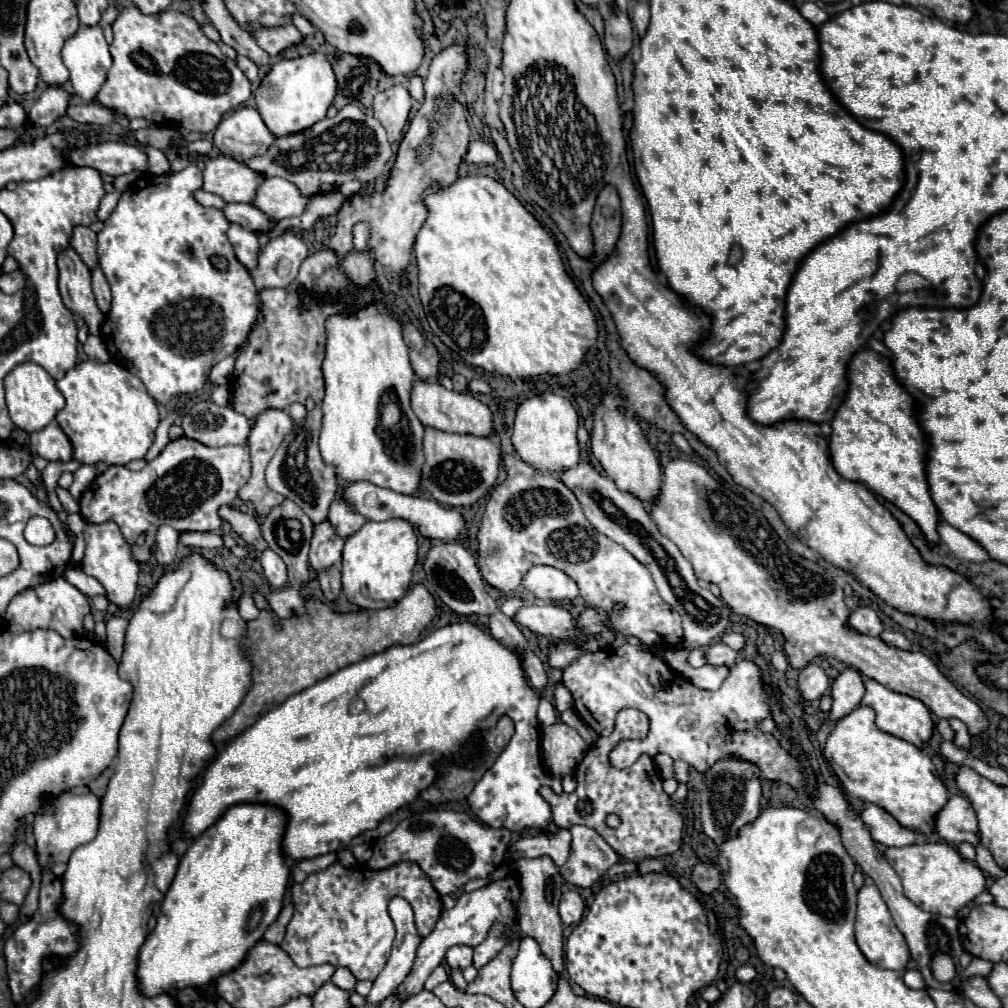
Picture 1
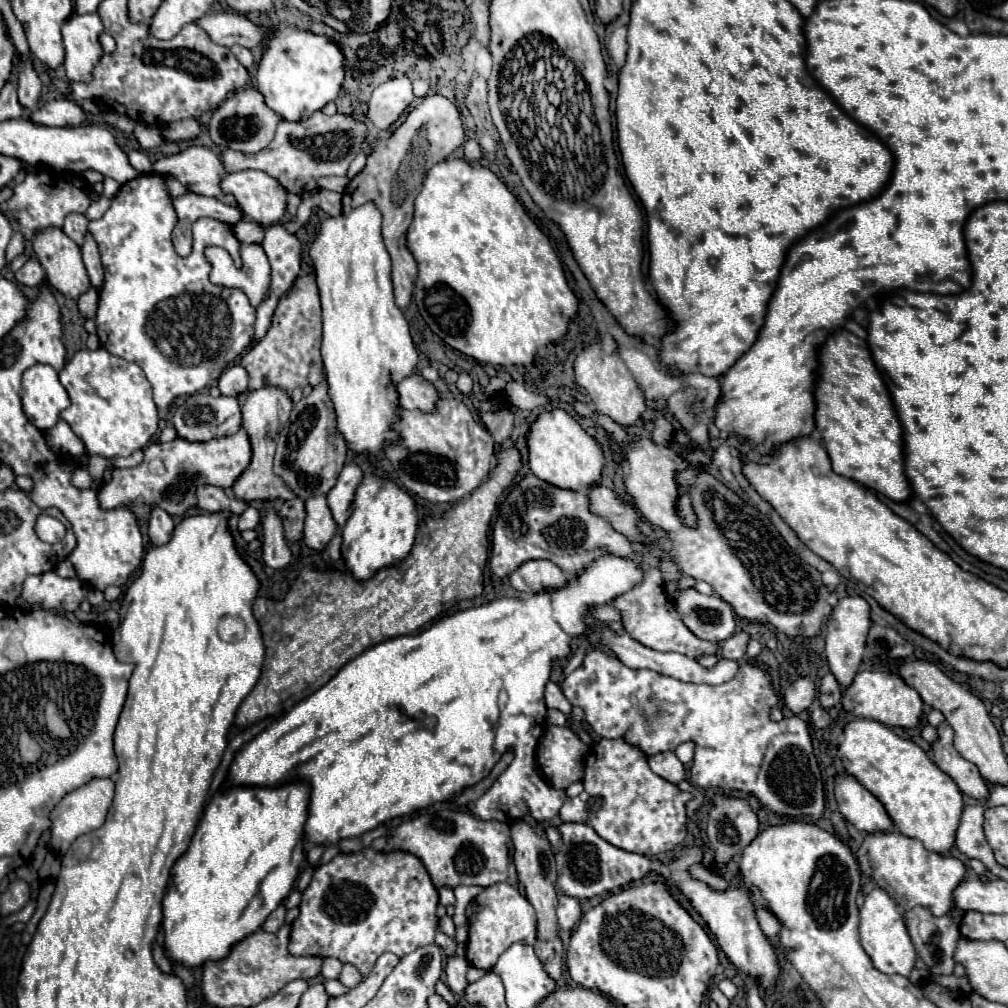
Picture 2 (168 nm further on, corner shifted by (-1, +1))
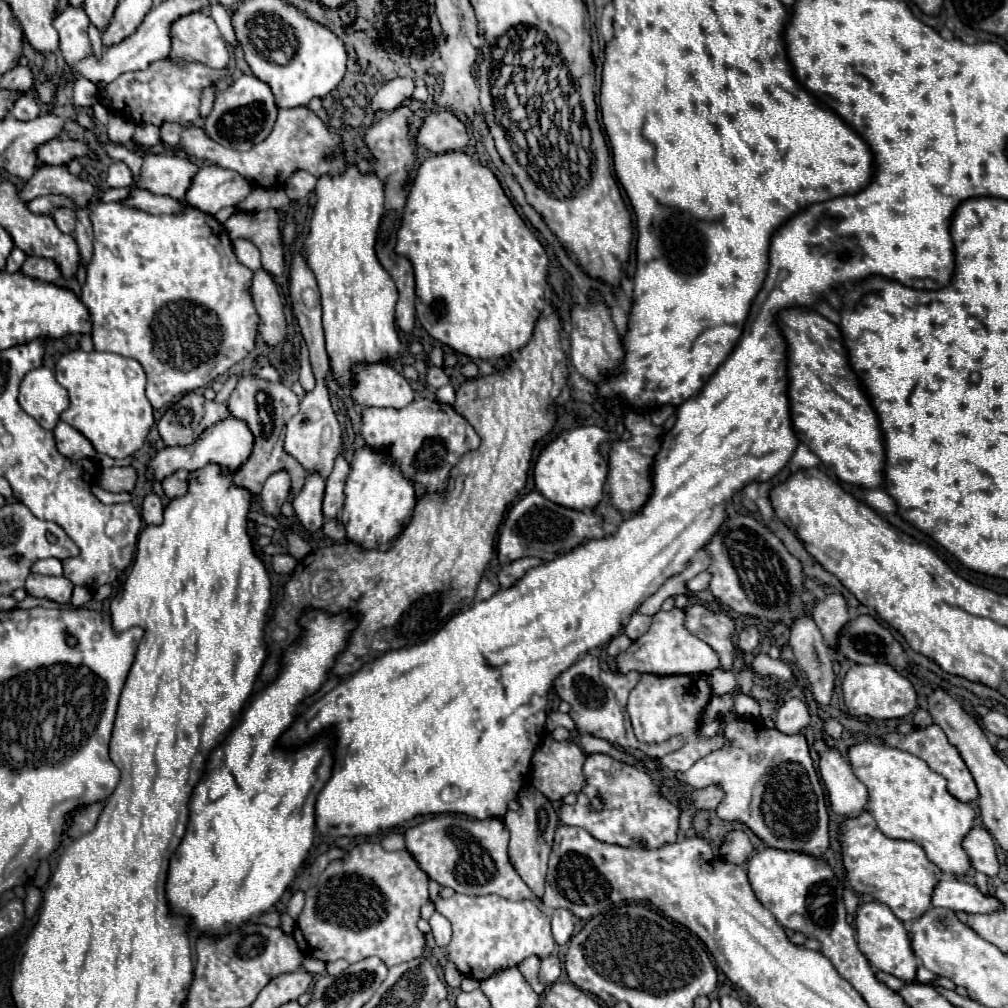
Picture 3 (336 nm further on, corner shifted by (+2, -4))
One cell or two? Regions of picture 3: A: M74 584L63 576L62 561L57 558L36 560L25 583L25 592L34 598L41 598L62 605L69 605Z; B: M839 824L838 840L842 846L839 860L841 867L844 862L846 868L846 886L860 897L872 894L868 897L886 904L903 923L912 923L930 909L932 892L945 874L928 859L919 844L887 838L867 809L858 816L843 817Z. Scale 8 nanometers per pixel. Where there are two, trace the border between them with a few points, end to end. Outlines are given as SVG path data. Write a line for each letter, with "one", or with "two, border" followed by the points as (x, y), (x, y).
A: two, border (31, 573), (47, 575), (62, 576)
B: one

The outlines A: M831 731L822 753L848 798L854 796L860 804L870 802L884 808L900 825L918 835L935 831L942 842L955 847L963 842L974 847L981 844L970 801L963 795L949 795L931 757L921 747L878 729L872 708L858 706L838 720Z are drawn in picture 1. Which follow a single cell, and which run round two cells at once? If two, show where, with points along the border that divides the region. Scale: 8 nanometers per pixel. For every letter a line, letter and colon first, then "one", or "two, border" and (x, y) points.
A: two, border (950, 796), (934, 818), (935, 830)

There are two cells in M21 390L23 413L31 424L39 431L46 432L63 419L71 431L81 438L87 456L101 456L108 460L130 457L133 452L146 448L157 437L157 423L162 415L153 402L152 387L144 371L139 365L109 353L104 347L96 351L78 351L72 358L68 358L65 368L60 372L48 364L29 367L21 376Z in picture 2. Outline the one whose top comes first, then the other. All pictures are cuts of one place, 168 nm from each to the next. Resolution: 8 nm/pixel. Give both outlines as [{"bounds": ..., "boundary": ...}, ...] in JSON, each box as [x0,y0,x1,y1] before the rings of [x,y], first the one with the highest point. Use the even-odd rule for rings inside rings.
[{"bounds":[58,347,162,460],"boundary":[[[100,347],[96,351],[78,351],[72,358],[68,358],[65,368],[58,372],[58,378],[70,399],[69,407],[61,412],[60,419],[68,423],[71,431],[81,438],[87,456],[101,456],[108,460],[126,458],[155,441],[158,434],[157,423],[162,415],[153,402],[152,387],[139,365],[125,361]]]},{"bounds":[21,364,70,432],"boundary":[[[48,364],[26,369],[21,376],[21,390],[23,413],[41,432],[52,429],[60,421],[61,412],[70,404],[58,372]]]}]

